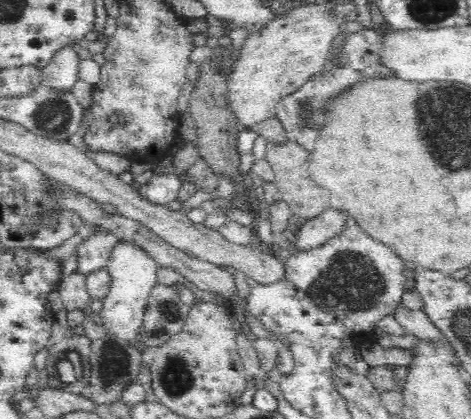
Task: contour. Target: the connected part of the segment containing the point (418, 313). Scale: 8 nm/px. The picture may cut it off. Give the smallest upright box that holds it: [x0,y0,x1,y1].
[395,304,445,341]

